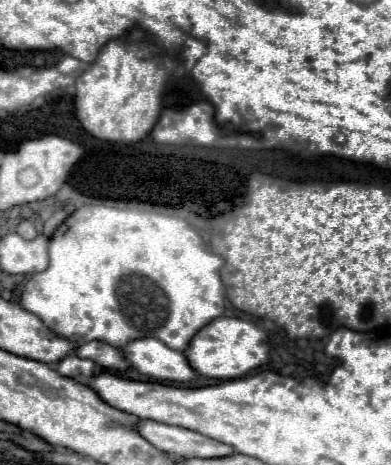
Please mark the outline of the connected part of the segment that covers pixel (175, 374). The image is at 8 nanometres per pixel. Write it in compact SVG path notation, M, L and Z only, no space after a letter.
M154 337L130 341L124 345L122 353L136 371L152 379L184 383L196 377L182 351L174 351Z

